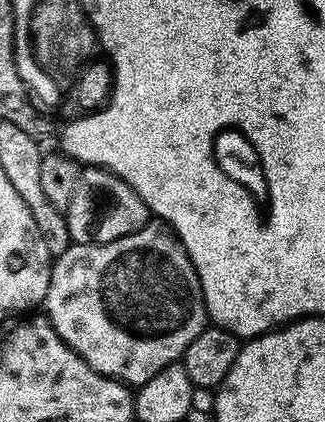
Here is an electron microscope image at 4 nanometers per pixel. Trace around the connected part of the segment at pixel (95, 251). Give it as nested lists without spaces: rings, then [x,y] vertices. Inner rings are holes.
[[[148,224],[137,232],[133,232],[129,236],[121,236],[121,240],[113,240],[106,242],[100,246],[81,246],[73,244],[64,254],[58,255],[54,259],[51,267],[51,279],[49,280],[49,288],[45,299],[45,317],[53,324],[53,328],[57,332],[57,336],[61,336],[61,340],[65,340],[65,344],[69,344],[69,348],[73,348],[73,352],[85,359],[97,371],[106,378],[115,378],[128,388],[138,388],[145,385],[149,380],[153,380],[153,376],[164,373],[168,368],[180,361],[183,354],[189,348],[189,344],[193,344],[193,340],[206,330],[209,325],[209,315],[207,306],[203,302],[203,289],[199,286],[199,277],[195,271],[195,265],[191,262],[191,257],[185,252],[182,242],[175,237],[170,226],[166,224]]]

